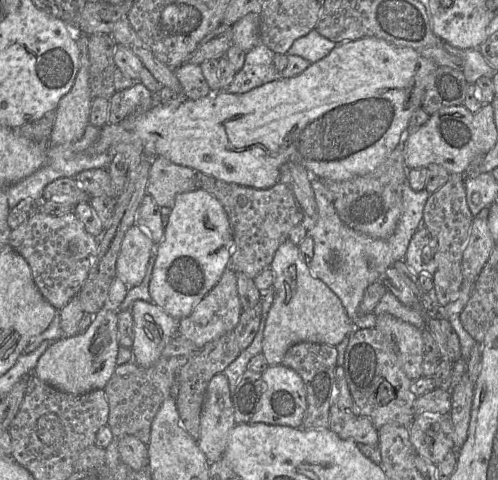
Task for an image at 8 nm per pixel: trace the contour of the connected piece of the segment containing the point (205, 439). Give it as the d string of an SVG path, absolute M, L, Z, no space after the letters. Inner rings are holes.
M218 373L208 384L200 415L198 446L210 464L223 458L235 425L228 379Z

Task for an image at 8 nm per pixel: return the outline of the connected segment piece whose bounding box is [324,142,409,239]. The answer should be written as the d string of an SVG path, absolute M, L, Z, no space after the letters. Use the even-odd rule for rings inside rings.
M399 143L390 155L373 172L345 181L324 181L332 195L335 210L348 227L372 238L385 239L396 228L402 210L402 188L408 179L403 143Z

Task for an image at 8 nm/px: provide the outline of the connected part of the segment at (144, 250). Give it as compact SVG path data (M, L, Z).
M137 224L126 232L116 261L116 277L128 289L139 285L147 270L154 242Z

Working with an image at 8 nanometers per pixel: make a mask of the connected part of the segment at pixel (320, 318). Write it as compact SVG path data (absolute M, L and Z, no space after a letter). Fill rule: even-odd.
M288 239L275 252L270 268L274 280L274 300L268 312L262 354L269 366L279 365L287 350L299 342L337 346L354 331L354 324L339 298L320 279L312 276L299 247Z

